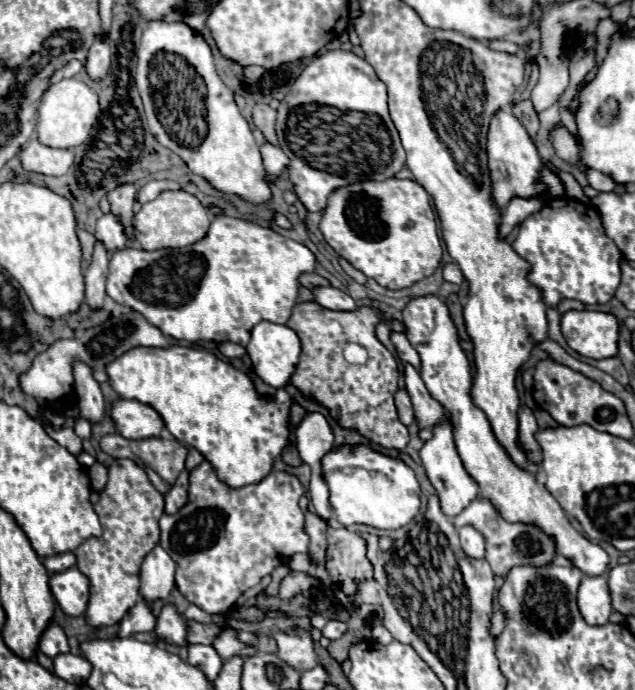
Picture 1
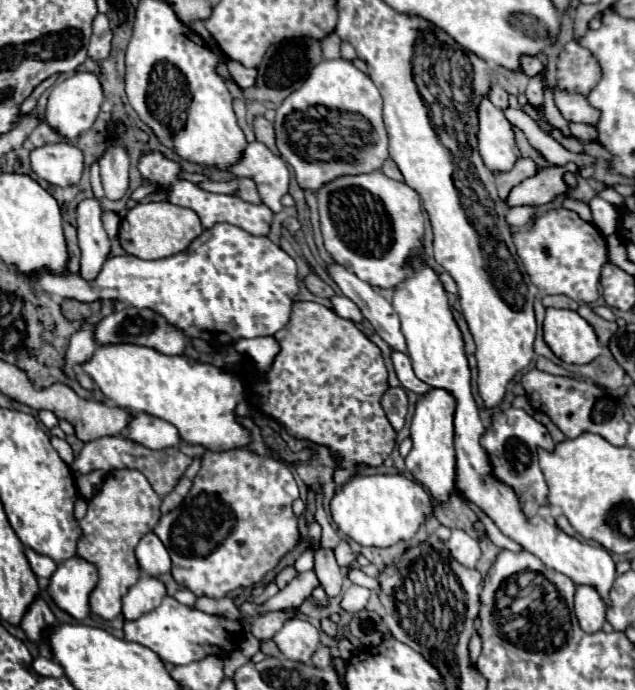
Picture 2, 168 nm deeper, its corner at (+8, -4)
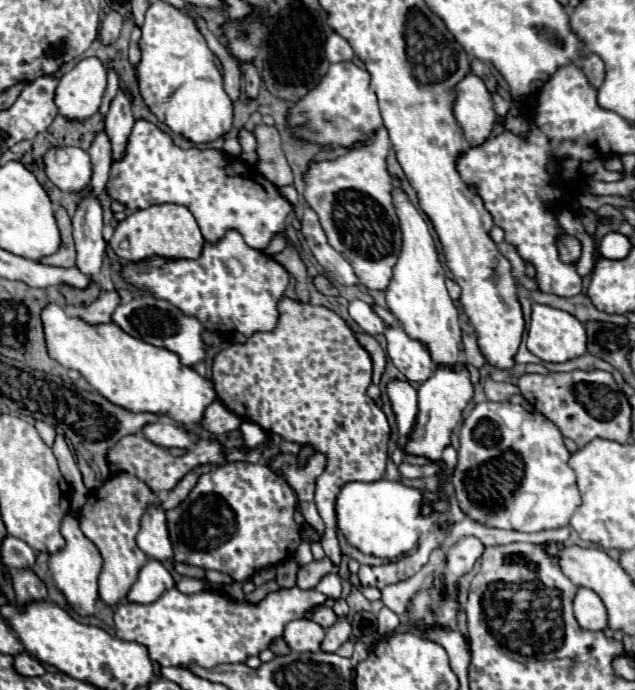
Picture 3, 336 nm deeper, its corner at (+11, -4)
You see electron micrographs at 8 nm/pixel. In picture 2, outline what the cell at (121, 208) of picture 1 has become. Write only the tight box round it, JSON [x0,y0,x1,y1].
[98,145,130,199]

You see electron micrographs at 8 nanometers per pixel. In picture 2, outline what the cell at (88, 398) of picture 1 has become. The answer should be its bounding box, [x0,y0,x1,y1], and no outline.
[66,321,96,377]

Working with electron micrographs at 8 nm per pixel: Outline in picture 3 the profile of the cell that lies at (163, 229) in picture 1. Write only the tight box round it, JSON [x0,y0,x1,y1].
[109,205,203,261]

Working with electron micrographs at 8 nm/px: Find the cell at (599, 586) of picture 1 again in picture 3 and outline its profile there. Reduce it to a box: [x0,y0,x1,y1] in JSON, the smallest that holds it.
[575,587,607,631]

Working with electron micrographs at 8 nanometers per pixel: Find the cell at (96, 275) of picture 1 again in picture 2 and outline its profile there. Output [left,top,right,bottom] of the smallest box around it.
[76,197,110,279]

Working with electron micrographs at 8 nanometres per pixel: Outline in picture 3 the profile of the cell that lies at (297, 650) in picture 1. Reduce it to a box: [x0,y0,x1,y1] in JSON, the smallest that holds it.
[283,619,325,651]

